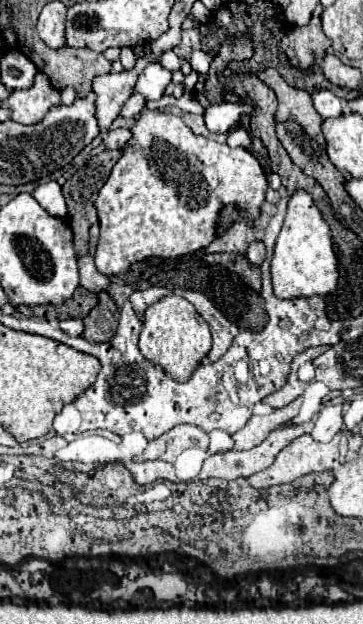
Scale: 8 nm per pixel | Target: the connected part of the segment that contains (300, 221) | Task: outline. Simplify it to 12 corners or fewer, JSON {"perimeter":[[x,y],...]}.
{"perimeter":[[305,190],[291,196],[271,278],[281,300],[339,282],[331,230]]}

